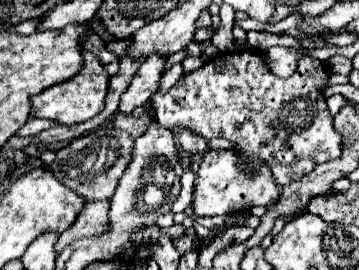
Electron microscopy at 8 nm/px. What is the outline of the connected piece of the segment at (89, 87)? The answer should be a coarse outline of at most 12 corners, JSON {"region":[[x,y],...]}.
{"region":[[92,52],[70,80],[32,96],[30,114],[70,126],[104,110],[110,76]]}

